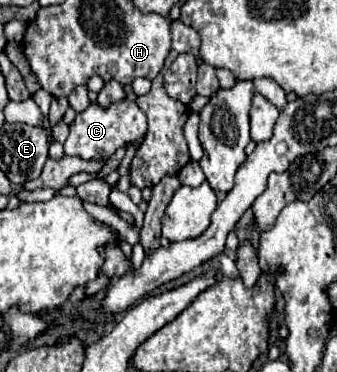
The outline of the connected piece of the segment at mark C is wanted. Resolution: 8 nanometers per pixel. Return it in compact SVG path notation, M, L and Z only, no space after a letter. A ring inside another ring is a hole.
M117 100L107 108L99 106L97 102L91 102L91 106L85 112L79 112L77 118L73 120L71 134L63 146L67 156L79 156L83 160L99 160L109 158L115 154L117 148L143 138L145 132L147 132L147 116L139 110L135 102Z

